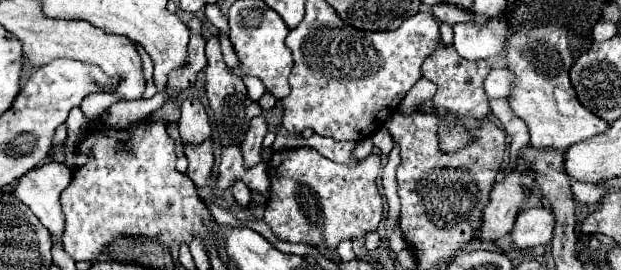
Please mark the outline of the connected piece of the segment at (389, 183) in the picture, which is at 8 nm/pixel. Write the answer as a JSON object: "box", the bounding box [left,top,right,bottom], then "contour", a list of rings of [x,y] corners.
{"box":[383,145,399,233],"contour":[[[395,145],[393,151],[389,153],[389,161],[383,169],[383,193],[389,203],[389,215],[387,215],[387,233],[393,233],[393,225],[399,219],[399,197],[397,197],[397,181],[395,181],[395,171],[399,167],[399,147]]]}

